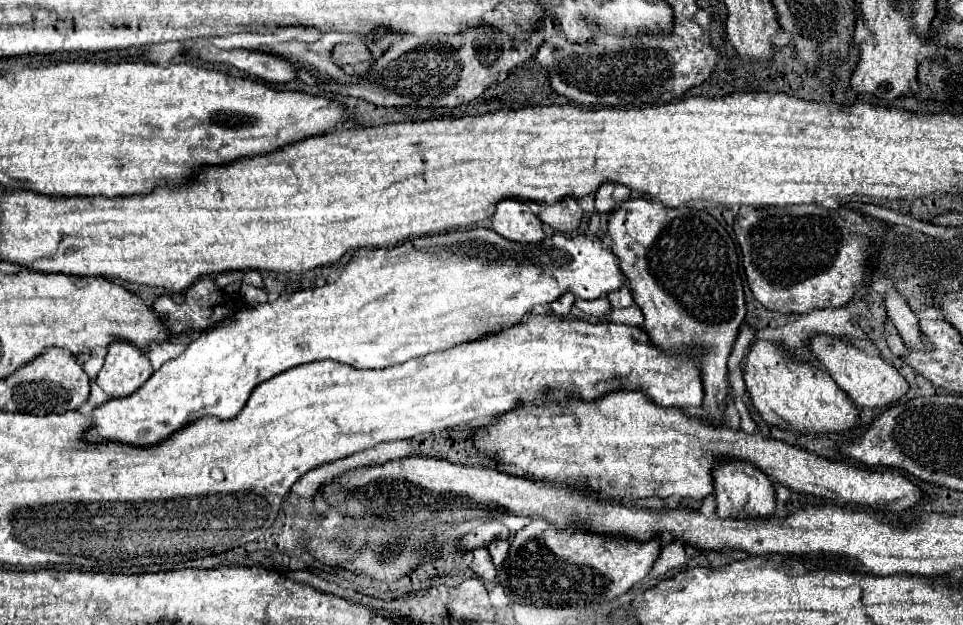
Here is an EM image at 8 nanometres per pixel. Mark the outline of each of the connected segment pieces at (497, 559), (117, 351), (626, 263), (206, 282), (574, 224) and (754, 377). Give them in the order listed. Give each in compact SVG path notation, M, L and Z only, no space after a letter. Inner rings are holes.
M492 540L492 542L490 542L488 550L490 550L492 562L494 562L496 566L500 566L500 564L504 562L504 558L506 558L506 554L508 554L508 548L510 548L508 540Z
M112 342L106 362L96 378L96 384L112 398L124 398L136 392L152 376L152 364L144 350L130 342Z
M636 198L624 202L610 214L608 236L612 238L612 252L620 262L620 270L628 278L632 298L644 312L644 330L648 332L650 340L656 342L660 348L670 350L682 350L684 346L706 346L700 358L702 382L706 392L702 408L708 410L710 416L714 416L712 420L718 424L720 414L724 414L726 410L724 398L728 396L726 362L732 352L738 328L746 316L738 256L730 234L714 216L696 206L688 204L680 208L666 208L660 202Z
M202 278L200 282L190 286L186 290L186 300L182 304L176 304L170 296L158 296L154 300L154 310L160 316L160 320L164 320L166 328L168 328L168 332L172 336L202 332L208 326L230 318L234 312L242 310L242 306L246 306L246 302L244 302L244 298L240 294L226 294L212 278Z
M564 198L554 206L540 206L538 218L558 232L574 232L582 220L582 208L574 198Z
M756 340L744 356L744 382L752 404L760 416L776 428L806 434L840 434L860 426L858 406L836 386L820 366L788 358L780 346L768 340Z

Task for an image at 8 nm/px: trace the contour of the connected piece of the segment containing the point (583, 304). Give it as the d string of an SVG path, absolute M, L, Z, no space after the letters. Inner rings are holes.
M600 296L600 298L590 300L590 302L576 300L576 308L582 310L584 314L588 314L588 316L594 316L594 318L600 318L600 320L604 320L610 314L610 310L612 310L612 306L610 306L606 296Z

